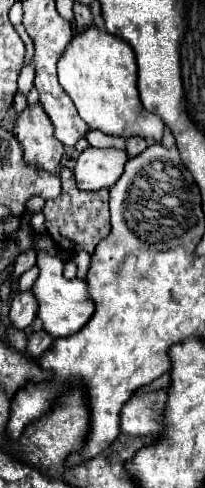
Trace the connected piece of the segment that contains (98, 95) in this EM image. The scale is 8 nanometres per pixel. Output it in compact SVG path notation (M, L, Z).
M95 24L77 30L57 62L59 84L71 96L79 116L95 130L111 136L143 136L147 140L161 140L163 120L145 112L137 92L137 64L135 54L125 40L109 32L101 32Z

